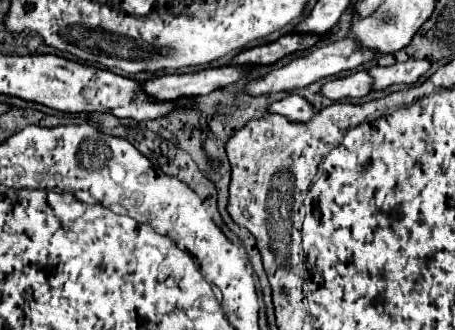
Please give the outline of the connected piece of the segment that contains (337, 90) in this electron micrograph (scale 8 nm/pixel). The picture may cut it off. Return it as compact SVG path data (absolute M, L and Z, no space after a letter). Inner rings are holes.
M363 68L355 74L331 80L321 88L321 92L335 102L345 100L345 98L361 98L361 96L369 94L369 90L371 90L371 74L367 68Z

